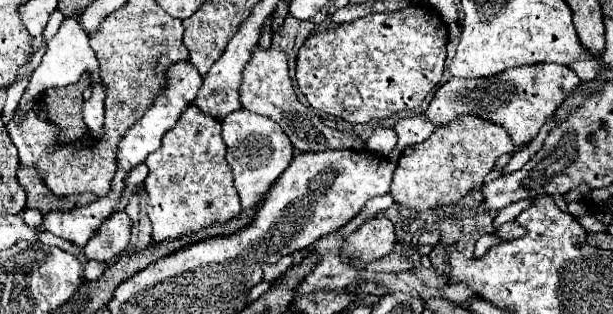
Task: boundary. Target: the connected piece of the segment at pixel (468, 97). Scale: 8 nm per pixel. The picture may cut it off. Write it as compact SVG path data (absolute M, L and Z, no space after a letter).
M559 64L519 66L519 68L505 70L493 78L481 78L481 80L449 78L449 82L445 82L433 96L425 114L437 126L449 124L461 114L477 114L485 120L493 120L505 126L513 142L521 146L525 142L531 142L537 136L547 116L557 110L565 94L577 84L579 84L577 74L567 66L559 66Z

